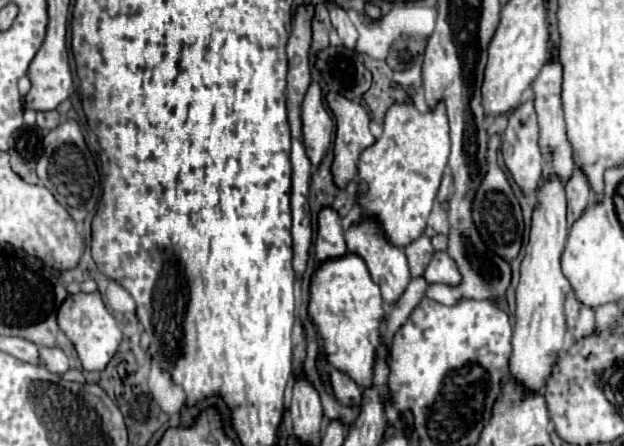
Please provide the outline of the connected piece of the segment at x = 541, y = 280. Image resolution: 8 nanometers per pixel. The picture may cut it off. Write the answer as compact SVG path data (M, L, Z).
M551 175L541 181L537 189L537 201L533 209L533 223L529 233L529 245L521 263L521 279L517 287L517 323L513 329L513 353L509 359L511 377L529 389L543 389L551 367L557 361L557 353L565 347L567 321L563 313L565 295L571 291L567 277L561 271L561 251L567 241L567 195L565 183L559 175Z

